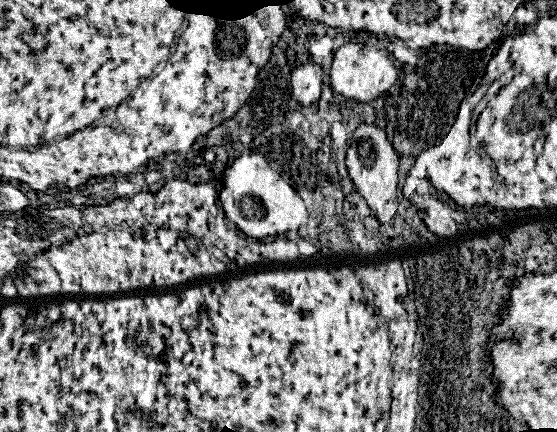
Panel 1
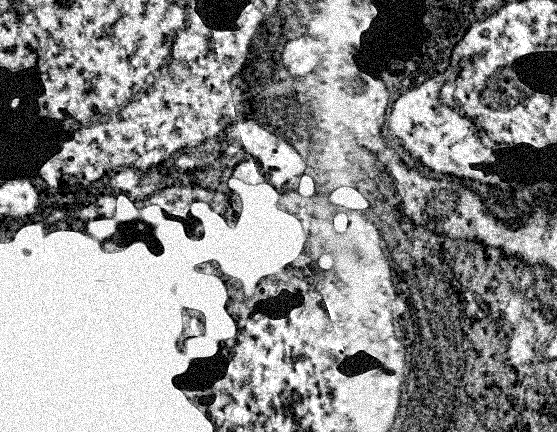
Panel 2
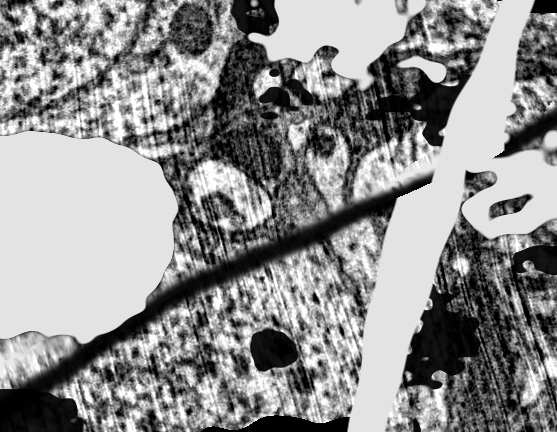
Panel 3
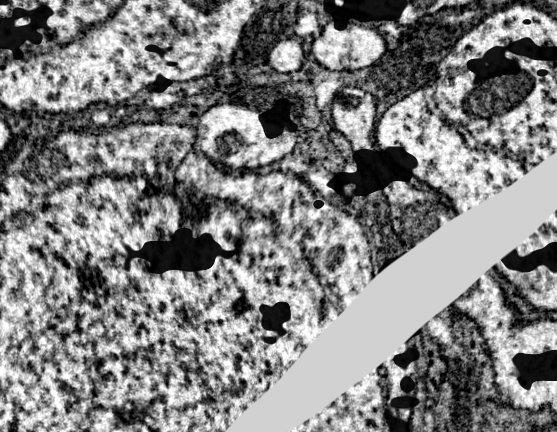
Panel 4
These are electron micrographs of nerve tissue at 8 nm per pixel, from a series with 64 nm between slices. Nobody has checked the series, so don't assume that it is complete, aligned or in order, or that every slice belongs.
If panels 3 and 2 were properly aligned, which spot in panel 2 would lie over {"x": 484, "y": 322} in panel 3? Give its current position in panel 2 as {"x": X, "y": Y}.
{"x": 436, "y": 318}

